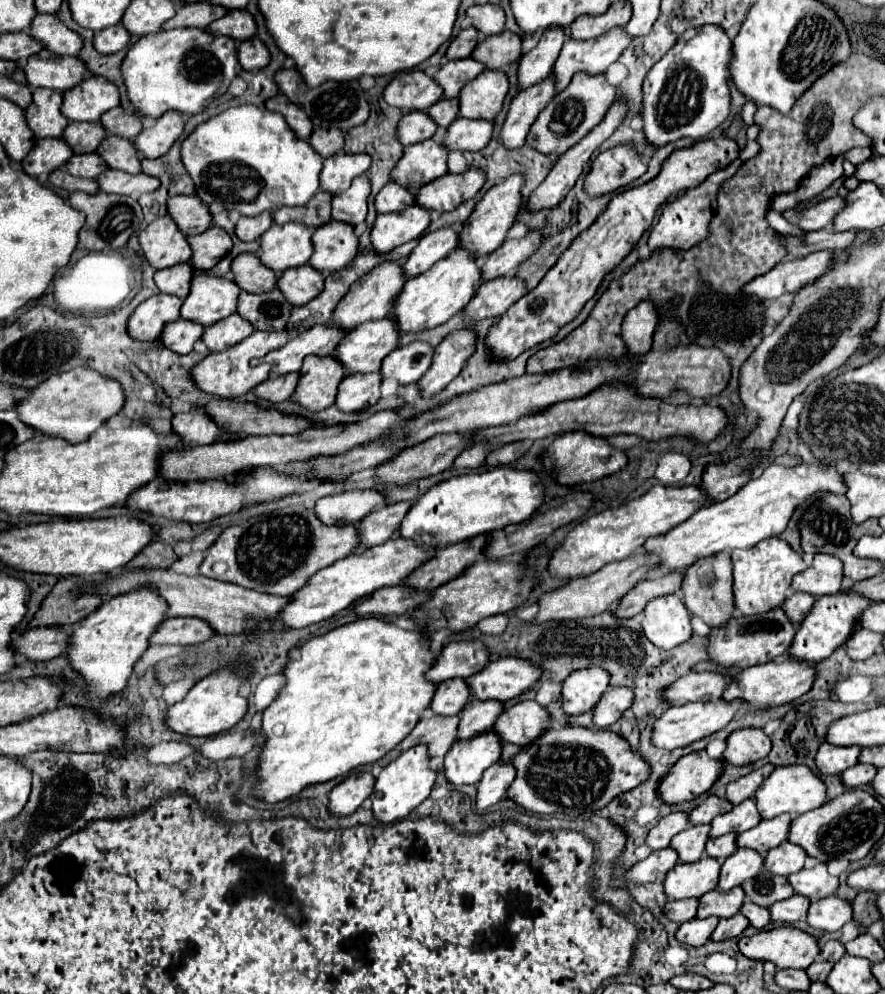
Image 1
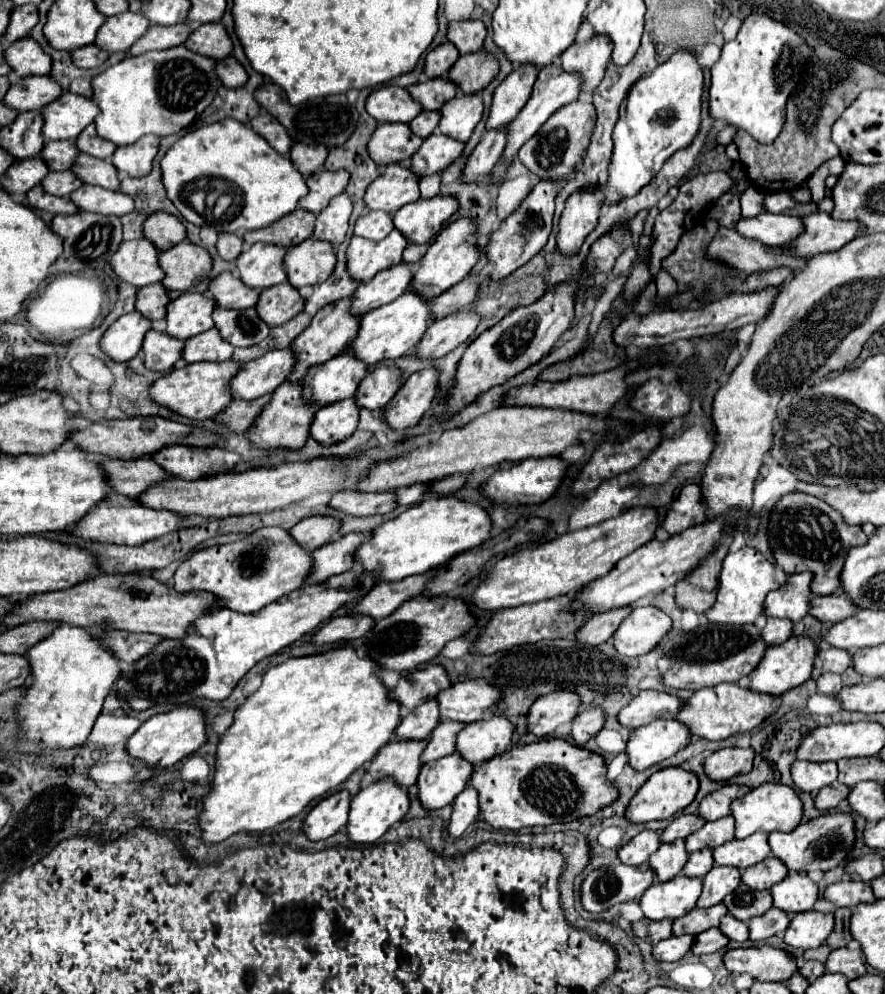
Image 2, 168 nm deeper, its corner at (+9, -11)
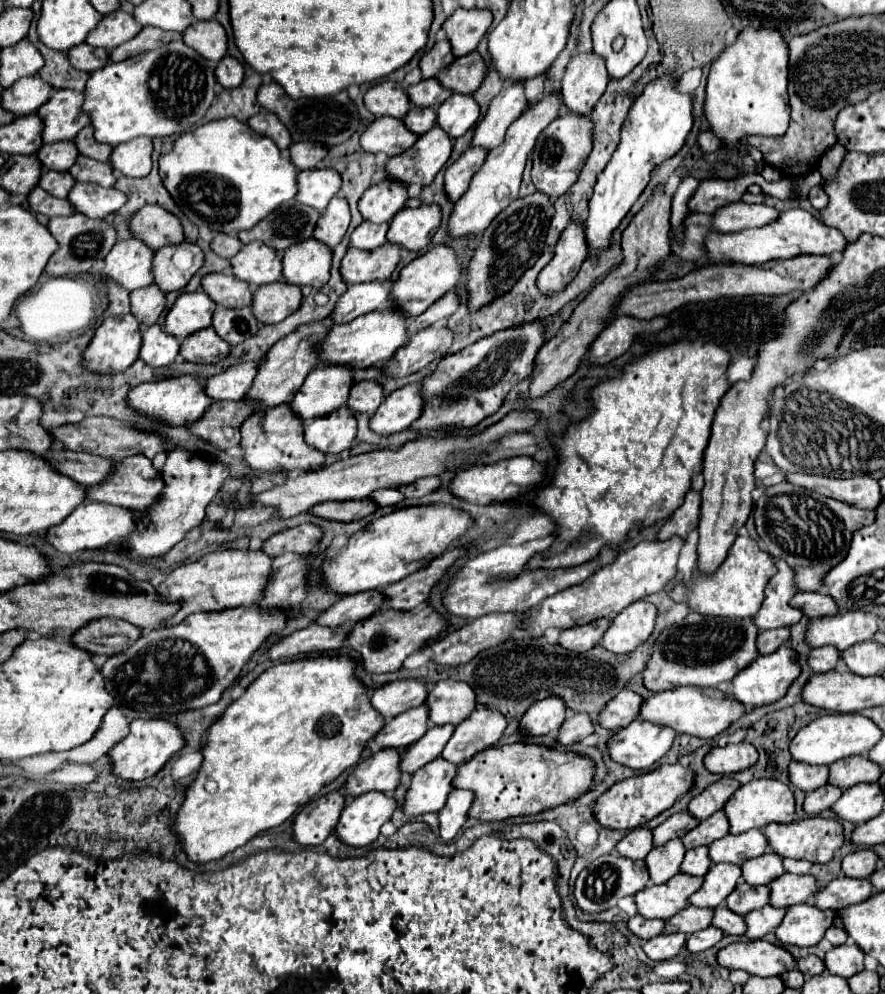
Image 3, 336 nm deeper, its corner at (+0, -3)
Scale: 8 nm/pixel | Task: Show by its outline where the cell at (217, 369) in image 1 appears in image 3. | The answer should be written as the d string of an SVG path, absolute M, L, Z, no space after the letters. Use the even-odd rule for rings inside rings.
M180 375L180 377L142 383L138 387L132 387L128 393L130 407L150 417L158 417L170 425L194 423L196 419L200 419L200 415L204 415L210 403L214 403L214 399L208 399L208 395L204 395L204 381L198 375Z

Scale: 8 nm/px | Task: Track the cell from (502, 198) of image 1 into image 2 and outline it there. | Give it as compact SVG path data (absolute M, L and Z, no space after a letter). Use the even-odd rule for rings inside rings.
M457 219L447 229L443 229L437 235L435 243L427 249L427 253L417 263L417 267L413 271L413 279L411 279L411 291L415 289L423 299L431 301L437 295L441 295L443 291L447 291L449 287L457 285L461 279L465 279L469 275L471 267L479 259L477 247L467 243L467 235L471 235L471 231L475 231L475 227L471 227L471 223L467 223L467 219Z

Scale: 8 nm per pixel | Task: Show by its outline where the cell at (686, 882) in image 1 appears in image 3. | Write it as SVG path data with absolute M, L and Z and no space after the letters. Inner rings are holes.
M678 873L668 883L648 885L636 893L638 913L646 919L670 919L688 905L690 895L696 893L702 883L702 877Z

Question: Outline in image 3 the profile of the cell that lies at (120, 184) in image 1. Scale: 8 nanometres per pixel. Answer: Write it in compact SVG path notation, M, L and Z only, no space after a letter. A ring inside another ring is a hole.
M76 183L68 195L70 203L76 207L76 211L88 215L88 217L106 217L128 201L128 197L122 191L100 187L98 183Z

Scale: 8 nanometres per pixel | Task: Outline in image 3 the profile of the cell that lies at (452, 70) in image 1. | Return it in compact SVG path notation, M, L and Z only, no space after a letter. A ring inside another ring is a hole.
M424 79L424 81L408 87L406 91L408 91L410 101L416 107L432 107L432 109L438 109L440 103L444 103L444 99L448 99L454 93L454 91L442 87L442 83L436 79Z

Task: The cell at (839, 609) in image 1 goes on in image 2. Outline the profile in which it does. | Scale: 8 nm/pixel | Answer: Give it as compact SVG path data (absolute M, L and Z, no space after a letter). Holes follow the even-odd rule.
M789 637L785 643L771 645L765 651L761 663L749 673L749 679L751 679L749 689L757 691L757 693L781 697L783 693L805 683L811 677L809 673L813 669L813 661L815 661L815 643L809 637Z

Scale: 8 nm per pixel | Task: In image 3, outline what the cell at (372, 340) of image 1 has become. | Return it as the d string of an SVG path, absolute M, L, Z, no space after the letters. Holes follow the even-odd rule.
M316 367L292 399L292 409L300 419L328 415L344 405L354 385L352 367Z

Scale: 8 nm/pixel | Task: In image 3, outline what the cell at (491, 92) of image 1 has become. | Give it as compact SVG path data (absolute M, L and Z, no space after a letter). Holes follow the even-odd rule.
M454 93L452 97L448 97L440 109L438 109L438 125L452 137L460 137L464 135L470 127L476 125L480 117L480 105L476 103L476 99L472 95L462 95L462 93Z

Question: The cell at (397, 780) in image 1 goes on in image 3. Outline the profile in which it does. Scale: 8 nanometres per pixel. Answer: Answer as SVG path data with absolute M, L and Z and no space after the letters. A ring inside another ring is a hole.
M382 791L364 793L344 807L334 833L346 845L366 847L376 841L380 827L392 819L394 811L394 797L388 797Z

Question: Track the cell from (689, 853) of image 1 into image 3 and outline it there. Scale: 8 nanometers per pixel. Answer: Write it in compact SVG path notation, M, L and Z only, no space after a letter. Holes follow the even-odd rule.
M678 837L670 839L662 847L654 847L648 853L648 857L644 859L648 873L650 873L650 881L664 883L664 881L672 879L676 873L680 873L680 863L684 859L684 853L686 853L686 849Z

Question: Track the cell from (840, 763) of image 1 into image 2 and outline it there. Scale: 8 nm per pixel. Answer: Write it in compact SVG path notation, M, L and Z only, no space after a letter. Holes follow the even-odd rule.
M795 761L791 765L791 779L793 783L811 795L819 789L837 781L837 763L803 763Z

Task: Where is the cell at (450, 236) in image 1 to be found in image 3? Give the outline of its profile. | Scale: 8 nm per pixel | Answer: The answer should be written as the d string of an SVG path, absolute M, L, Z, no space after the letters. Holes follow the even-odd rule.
M374 279L372 283L360 283L348 287L348 291L338 299L336 309L332 311L332 317L336 323L348 323L358 315L370 313L370 311L380 311L384 307L390 307L390 285L392 281L378 281Z

